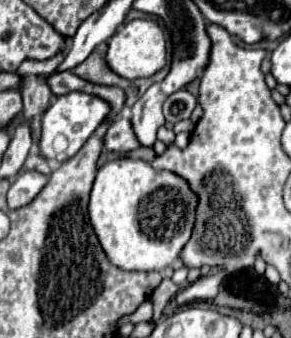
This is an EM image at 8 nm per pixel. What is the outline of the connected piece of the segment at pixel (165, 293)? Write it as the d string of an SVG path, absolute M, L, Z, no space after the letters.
M164 279L156 289L154 289L154 293L152 293L152 297L150 297L150 301L154 303L154 321L156 319L160 319L160 315L162 315L162 309L166 307L166 303L176 295L180 291L180 287L178 285L174 285L170 279Z

